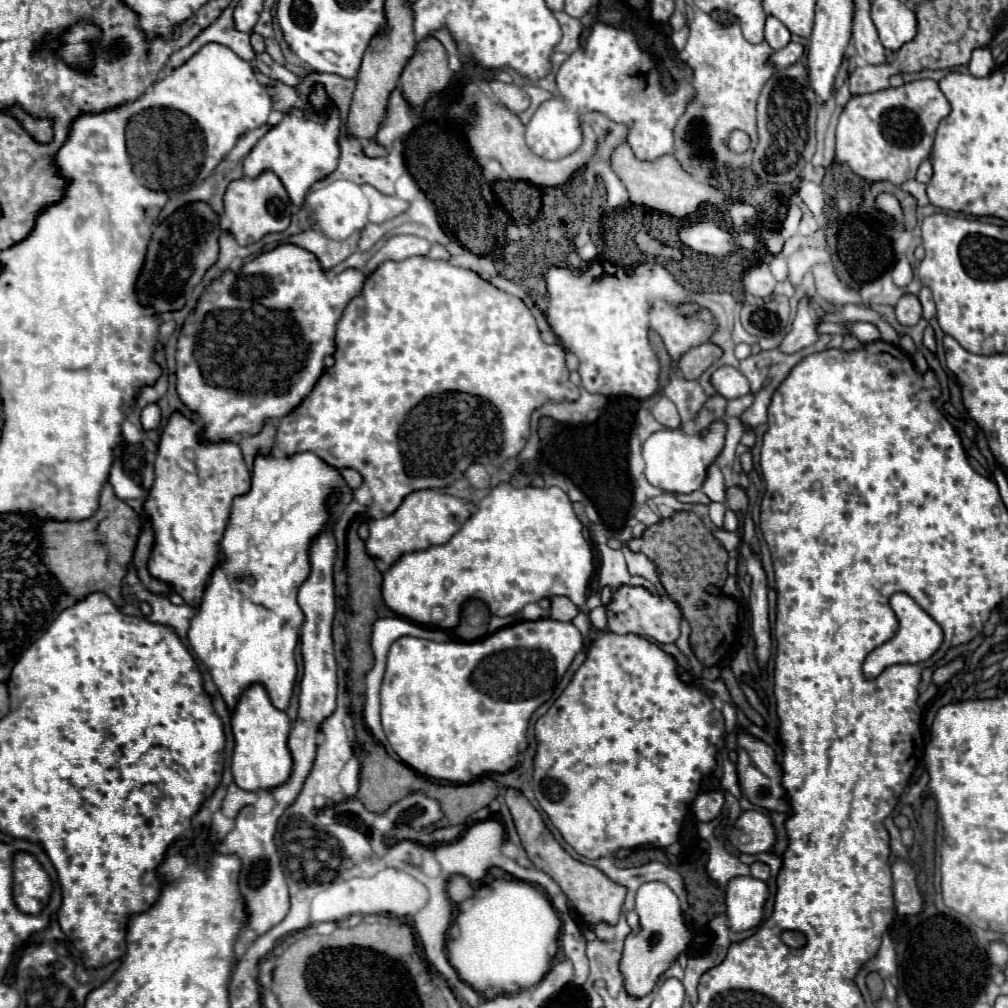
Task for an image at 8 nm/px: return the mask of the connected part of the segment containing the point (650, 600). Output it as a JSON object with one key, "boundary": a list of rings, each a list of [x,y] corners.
{"boundary":[[[622,584],[614,590],[610,604],[606,604],[604,608],[606,608],[606,616],[608,616],[608,630],[614,634],[638,634],[638,636],[646,636],[658,644],[676,642],[676,638],[680,636],[682,610],[666,594],[650,592],[644,586]]]}

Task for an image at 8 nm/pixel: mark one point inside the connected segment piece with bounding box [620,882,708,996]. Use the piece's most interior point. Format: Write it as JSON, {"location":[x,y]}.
{"location":[647,955]}

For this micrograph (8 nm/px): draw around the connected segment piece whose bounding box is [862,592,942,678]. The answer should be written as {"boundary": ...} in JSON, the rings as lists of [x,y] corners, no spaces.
{"boundary":[[[896,592],[892,598],[890,598],[890,606],[894,610],[894,614],[898,616],[898,622],[900,622],[900,628],[896,632],[896,636],[892,640],[888,640],[886,644],[882,644],[880,648],[872,650],[868,656],[866,656],[866,662],[864,662],[864,676],[866,678],[876,678],[884,672],[886,666],[892,666],[892,664],[910,663],[916,664],[916,662],[924,662],[928,660],[942,644],[942,628],[936,624],[936,620],[926,614],[908,594],[904,592]]]}

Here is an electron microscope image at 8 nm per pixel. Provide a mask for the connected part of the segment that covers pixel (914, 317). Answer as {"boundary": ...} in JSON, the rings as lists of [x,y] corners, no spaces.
{"boundary":[[[904,294],[896,304],[898,322],[904,326],[914,326],[922,316],[922,304],[916,294]]]}

